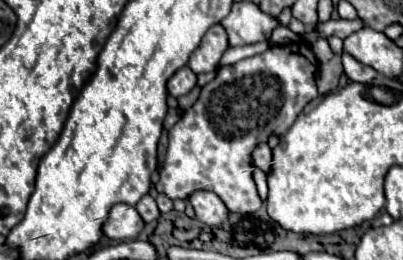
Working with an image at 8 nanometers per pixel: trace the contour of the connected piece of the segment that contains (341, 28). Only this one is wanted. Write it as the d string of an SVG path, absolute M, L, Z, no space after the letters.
M357 17L353 21L345 21L345 19L329 19L327 23L317 23L317 31L321 33L321 37L329 37L329 35L335 35L339 39L347 39L351 33L363 29L363 21Z

